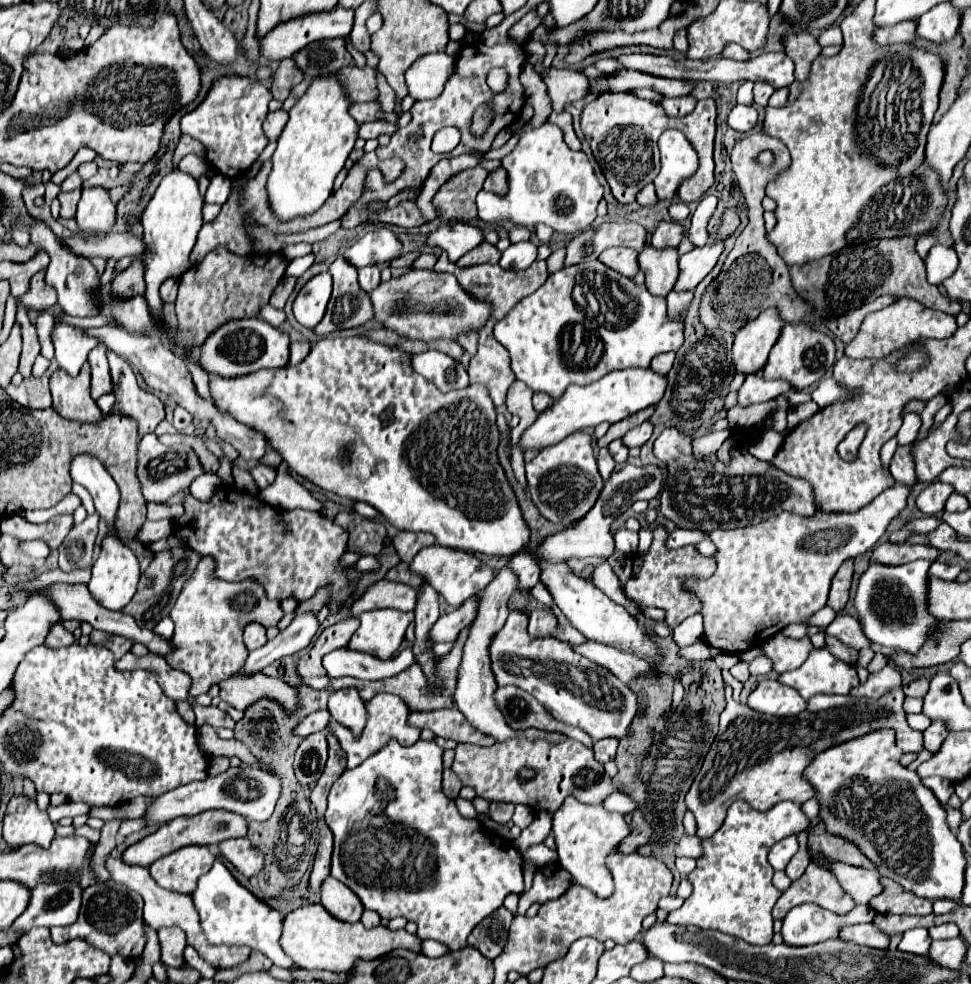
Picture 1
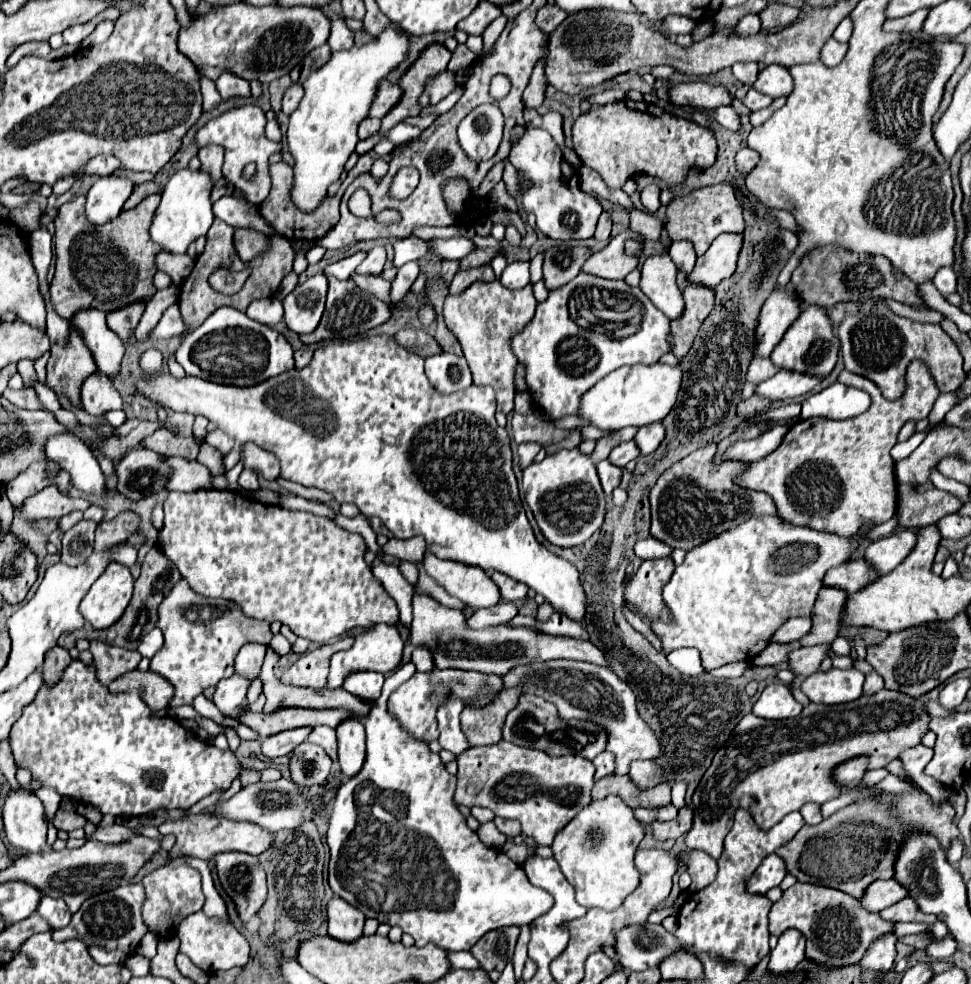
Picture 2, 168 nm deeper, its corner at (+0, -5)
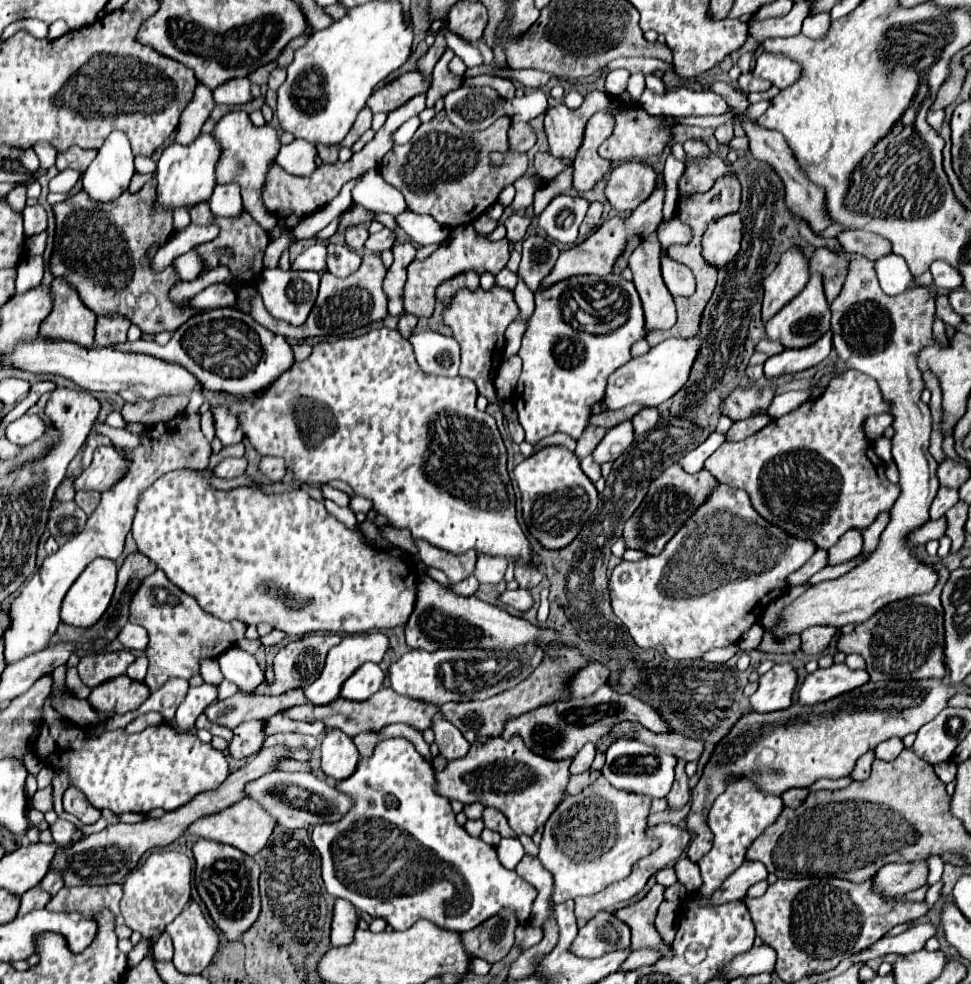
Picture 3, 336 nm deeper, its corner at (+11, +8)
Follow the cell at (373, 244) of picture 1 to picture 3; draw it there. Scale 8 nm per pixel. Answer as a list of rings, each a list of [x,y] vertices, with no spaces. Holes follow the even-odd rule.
[[[315,243],[311,247],[307,247],[293,263],[291,263],[291,271],[293,269],[301,269],[301,271],[323,271],[325,269],[325,257],[327,257],[327,249],[323,243]]]

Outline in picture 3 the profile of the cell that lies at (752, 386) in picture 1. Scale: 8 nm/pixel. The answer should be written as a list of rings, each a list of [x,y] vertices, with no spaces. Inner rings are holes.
[[[827,331],[821,339],[817,339],[817,343],[811,343],[809,347],[803,349],[785,349],[779,355],[773,355],[765,361],[765,375],[767,377],[777,377],[783,373],[797,373],[797,371],[805,371],[809,367],[819,365],[833,349],[833,341],[831,341],[831,331]]]

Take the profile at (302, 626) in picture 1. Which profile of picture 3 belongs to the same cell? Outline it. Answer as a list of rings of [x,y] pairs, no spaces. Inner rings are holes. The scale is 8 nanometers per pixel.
[[[199,685],[199,687],[191,687],[187,691],[187,697],[183,699],[183,703],[177,709],[177,725],[181,729],[195,729],[195,719],[205,711],[205,707],[209,707],[213,701],[217,699],[217,687],[215,685]]]

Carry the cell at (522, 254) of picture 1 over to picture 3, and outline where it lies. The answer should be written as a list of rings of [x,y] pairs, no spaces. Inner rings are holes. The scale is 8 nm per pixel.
[[[503,269],[503,271],[499,271],[499,273],[495,275],[495,285],[499,285],[499,287],[505,287],[505,289],[513,291],[513,289],[515,289],[515,285],[517,285],[517,275],[515,275],[515,273],[511,273],[509,269]]]

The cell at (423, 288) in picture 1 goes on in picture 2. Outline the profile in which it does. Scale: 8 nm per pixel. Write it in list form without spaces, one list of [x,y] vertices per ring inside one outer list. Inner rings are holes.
[[[352,274],[352,280],[364,290],[364,292],[372,292],[378,300],[384,300],[390,308],[392,304],[392,296],[390,296],[390,282],[384,280],[382,276],[358,276]]]

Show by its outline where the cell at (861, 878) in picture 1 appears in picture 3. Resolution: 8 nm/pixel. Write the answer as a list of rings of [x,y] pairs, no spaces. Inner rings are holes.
[[[927,861],[913,863],[889,863],[873,877],[875,891],[883,895],[903,895],[917,887],[923,887],[927,879]]]

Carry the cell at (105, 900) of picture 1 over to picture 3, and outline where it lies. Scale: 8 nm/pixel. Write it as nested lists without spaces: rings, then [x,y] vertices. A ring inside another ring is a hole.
[[[103,885],[103,887],[63,887],[57,895],[51,897],[45,909],[49,911],[79,911],[81,915],[93,919],[99,909],[107,907],[115,915],[117,921],[117,937],[119,939],[129,939],[131,929],[123,923],[121,913],[119,913],[119,902],[123,895],[121,885]],[[63,901],[63,907],[61,907]]]

